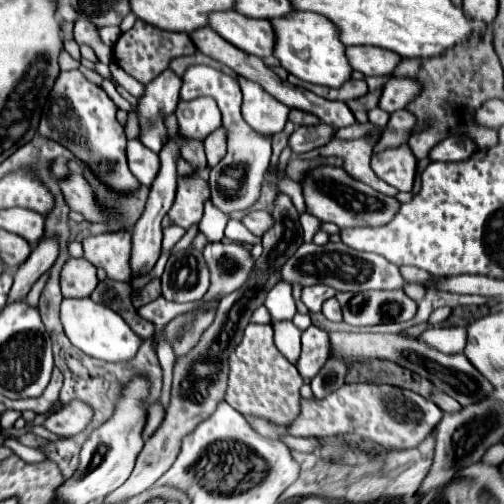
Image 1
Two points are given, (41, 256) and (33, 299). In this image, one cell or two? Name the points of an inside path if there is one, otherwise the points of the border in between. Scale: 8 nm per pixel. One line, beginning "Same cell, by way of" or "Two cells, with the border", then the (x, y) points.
Two cells, with the border (27, 297), (35, 282), (44, 273), (50, 270)

